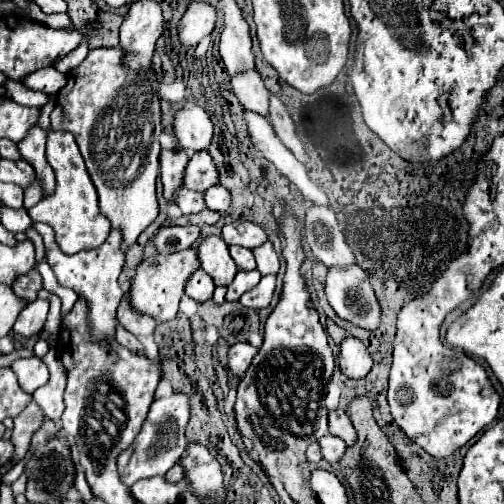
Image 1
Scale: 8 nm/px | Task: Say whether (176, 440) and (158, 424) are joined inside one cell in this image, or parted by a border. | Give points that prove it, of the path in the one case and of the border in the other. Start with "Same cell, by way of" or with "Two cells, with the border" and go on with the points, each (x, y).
Same cell, by way of (170, 431)

